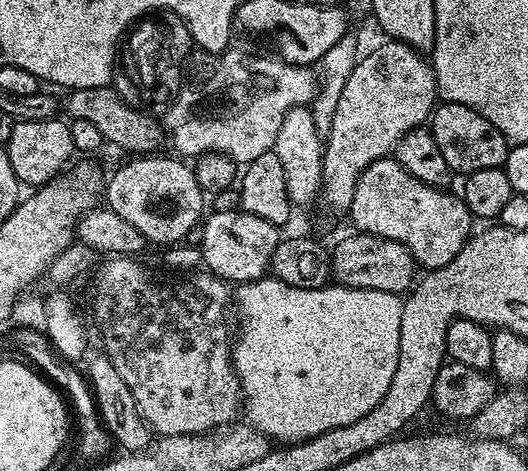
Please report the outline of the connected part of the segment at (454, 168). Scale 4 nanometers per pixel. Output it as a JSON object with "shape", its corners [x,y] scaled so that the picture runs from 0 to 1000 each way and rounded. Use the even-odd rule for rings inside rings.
{"shape":[[[852,214],[830,221],[816,242],[816,280],[847,355],[860,369],[886,372],[917,359],[947,359],[964,335],[966,301],[924,253],[892,227]]]}

